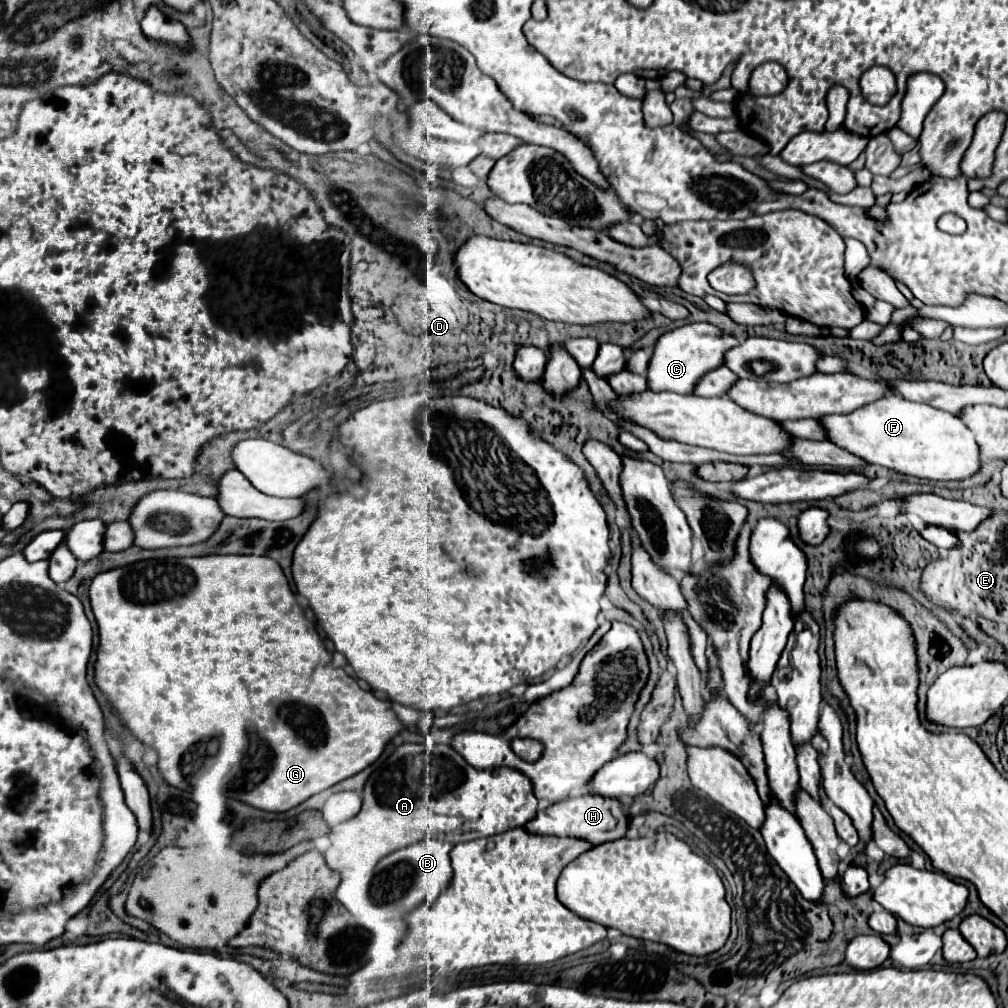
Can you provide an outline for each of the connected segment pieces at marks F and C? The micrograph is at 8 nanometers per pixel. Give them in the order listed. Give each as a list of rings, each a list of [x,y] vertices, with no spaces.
[[[897,394],[883,396],[849,414],[821,416],[819,426],[835,446],[901,474],[927,480],[963,480],[979,470],[979,448],[965,424],[943,410],[905,400]]]
[[[707,322],[685,324],[681,328],[675,328],[663,334],[653,348],[653,356],[649,362],[649,374],[647,374],[649,388],[653,392],[671,390],[677,394],[691,394],[697,380],[709,370],[721,366],[725,352],[737,344],[739,342],[731,334],[725,334],[723,330]]]

